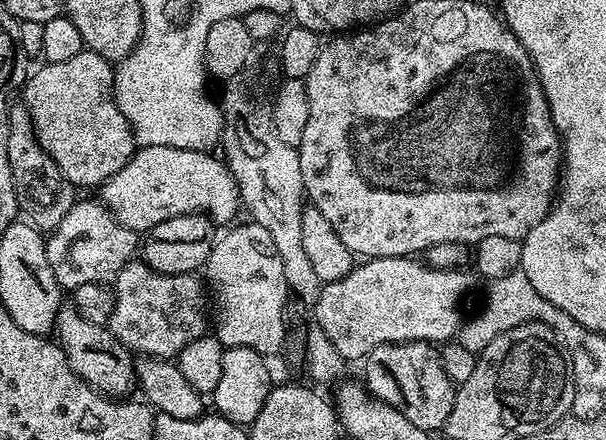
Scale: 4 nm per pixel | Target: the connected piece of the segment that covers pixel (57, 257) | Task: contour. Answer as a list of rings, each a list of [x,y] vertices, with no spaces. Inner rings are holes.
[[[78,199],[71,206],[71,210],[67,210],[67,218],[63,218],[63,222],[59,222],[59,226],[48,233],[45,242],[47,262],[51,262],[51,274],[55,274],[57,283],[65,290],[87,286],[87,282],[104,284],[112,281],[117,272],[123,270],[123,266],[127,266],[130,260],[134,259],[139,252],[138,233],[132,232],[127,226],[120,224],[109,213],[109,209],[104,204],[96,199],[93,200]]]

